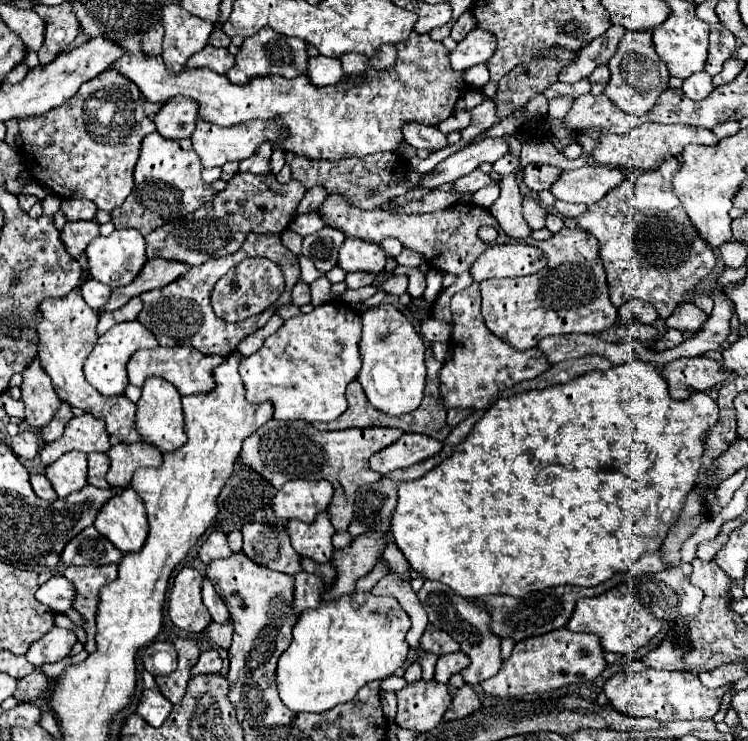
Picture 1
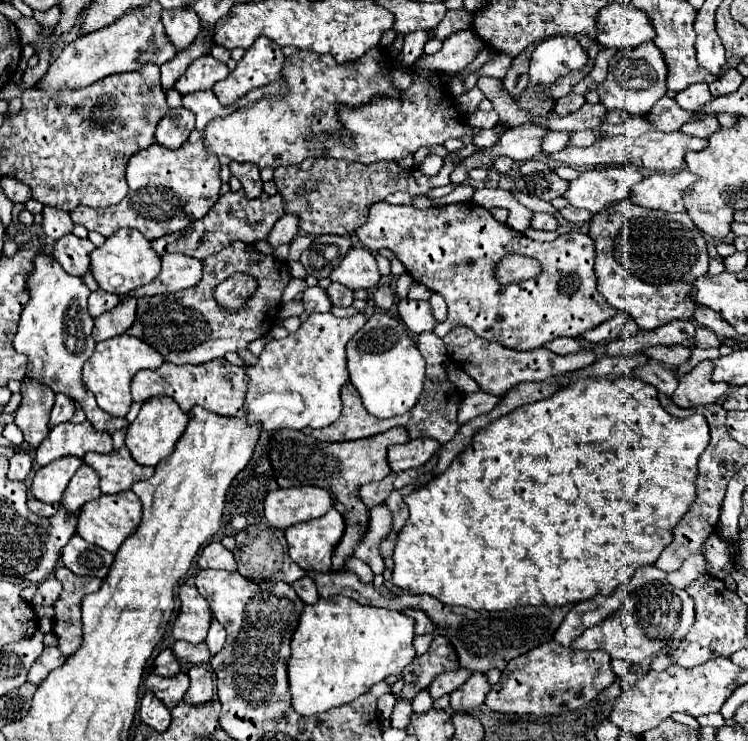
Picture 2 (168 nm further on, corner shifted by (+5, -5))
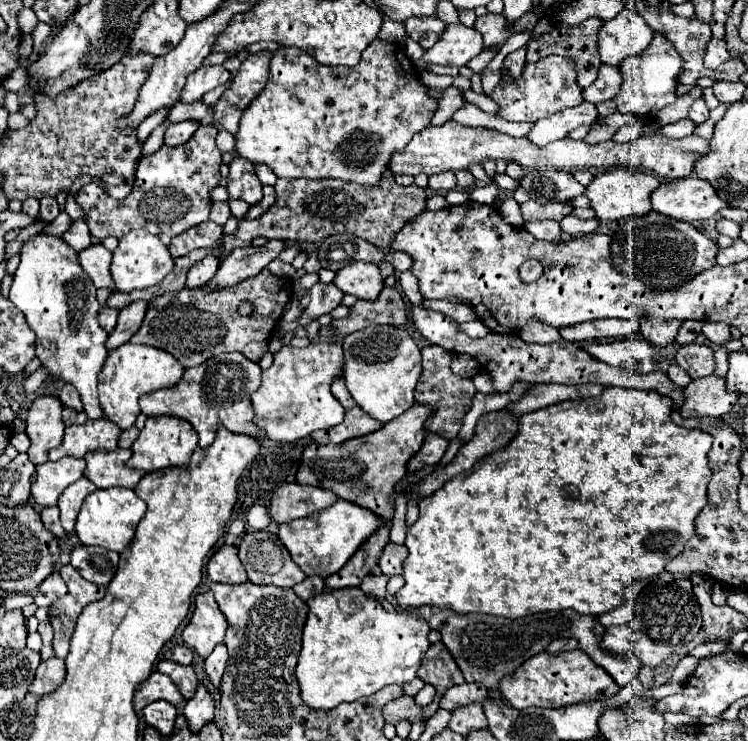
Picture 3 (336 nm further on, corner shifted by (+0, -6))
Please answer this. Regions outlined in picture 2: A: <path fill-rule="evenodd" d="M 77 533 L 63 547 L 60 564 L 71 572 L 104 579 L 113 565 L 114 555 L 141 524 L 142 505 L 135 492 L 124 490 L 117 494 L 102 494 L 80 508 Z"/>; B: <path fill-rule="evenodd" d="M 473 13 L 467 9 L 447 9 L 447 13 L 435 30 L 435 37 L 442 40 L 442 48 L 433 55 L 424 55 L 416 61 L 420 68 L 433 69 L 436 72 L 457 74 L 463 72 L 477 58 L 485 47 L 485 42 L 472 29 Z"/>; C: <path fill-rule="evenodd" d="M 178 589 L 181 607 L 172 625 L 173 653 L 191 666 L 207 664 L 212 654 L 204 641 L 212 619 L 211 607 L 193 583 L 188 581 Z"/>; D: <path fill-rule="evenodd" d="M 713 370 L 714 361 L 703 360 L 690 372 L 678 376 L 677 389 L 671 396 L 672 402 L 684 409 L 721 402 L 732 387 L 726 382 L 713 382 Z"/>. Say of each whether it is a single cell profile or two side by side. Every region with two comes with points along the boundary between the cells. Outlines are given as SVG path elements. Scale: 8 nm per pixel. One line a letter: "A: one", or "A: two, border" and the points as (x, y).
A: two, border (76, 534), (78, 533), (90, 543), (114, 554)
B: two, border (471, 29), (455, 31), (442, 41)
C: two, border (173, 641), (185, 640), (193, 643), (203, 641)
D: one

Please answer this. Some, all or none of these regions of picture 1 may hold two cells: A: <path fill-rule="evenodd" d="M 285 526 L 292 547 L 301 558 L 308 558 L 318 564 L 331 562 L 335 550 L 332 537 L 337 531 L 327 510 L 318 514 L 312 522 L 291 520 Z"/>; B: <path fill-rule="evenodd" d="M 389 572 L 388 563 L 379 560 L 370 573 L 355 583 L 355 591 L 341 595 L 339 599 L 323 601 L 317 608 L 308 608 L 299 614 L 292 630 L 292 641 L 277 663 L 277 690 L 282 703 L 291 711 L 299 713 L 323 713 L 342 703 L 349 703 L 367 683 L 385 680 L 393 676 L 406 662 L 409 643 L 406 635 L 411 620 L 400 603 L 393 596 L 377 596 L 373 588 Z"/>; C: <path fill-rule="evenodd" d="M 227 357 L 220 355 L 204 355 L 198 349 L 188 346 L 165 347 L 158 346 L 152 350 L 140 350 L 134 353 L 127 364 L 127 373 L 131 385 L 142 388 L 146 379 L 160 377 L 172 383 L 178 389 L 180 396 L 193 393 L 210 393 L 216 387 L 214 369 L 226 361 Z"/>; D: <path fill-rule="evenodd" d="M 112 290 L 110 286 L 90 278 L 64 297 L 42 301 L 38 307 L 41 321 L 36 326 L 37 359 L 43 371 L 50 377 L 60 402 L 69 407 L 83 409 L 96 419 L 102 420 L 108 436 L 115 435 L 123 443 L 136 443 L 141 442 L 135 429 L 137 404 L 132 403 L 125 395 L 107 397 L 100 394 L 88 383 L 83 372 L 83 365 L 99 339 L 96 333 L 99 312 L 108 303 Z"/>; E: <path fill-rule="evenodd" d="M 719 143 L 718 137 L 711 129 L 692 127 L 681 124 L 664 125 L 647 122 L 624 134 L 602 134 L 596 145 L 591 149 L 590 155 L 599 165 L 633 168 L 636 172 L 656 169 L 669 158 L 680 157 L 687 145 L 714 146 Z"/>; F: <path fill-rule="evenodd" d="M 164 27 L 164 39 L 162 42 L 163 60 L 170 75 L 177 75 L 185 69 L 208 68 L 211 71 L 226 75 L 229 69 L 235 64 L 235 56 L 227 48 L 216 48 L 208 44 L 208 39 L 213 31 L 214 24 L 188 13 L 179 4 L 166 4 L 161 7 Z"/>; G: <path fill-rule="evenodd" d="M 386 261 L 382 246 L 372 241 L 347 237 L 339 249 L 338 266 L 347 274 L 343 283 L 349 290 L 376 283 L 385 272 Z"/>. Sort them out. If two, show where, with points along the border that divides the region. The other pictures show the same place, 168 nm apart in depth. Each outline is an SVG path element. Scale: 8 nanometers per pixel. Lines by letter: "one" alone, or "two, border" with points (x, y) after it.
A: one
B: one
C: one
D: two, border (81, 286), (81, 297), (98, 312)
E: one
F: two, border (207, 44), (187, 60), (184, 66), (186, 68)
G: two, border (346, 273), (360, 270), (371, 272), (376, 278)

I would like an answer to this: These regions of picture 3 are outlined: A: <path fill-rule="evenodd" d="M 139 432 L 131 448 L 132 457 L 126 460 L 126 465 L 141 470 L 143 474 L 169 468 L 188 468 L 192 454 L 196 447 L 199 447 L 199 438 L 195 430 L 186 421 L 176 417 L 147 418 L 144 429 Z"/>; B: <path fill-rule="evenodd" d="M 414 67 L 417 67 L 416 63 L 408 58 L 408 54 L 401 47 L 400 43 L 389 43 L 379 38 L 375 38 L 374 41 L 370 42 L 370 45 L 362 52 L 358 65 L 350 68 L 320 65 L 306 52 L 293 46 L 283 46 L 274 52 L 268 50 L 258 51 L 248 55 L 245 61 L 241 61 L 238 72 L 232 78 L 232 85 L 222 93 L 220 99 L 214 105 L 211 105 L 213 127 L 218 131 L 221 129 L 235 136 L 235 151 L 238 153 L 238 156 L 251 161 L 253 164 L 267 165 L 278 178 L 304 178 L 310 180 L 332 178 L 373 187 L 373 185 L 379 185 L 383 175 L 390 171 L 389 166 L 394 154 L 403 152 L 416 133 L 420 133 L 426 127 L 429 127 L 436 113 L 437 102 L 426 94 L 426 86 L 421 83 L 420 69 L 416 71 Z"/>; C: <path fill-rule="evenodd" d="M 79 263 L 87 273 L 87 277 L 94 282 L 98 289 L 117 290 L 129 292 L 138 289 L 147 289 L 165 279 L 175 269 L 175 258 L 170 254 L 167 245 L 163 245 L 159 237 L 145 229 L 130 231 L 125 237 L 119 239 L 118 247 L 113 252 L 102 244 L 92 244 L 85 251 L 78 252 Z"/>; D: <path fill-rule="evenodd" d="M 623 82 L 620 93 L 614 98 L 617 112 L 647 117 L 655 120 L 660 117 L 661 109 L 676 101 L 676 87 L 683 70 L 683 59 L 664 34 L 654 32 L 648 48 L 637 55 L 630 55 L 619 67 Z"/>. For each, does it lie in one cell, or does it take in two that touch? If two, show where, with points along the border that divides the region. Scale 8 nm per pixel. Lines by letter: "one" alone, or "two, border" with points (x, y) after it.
A: one
B: two, border (273, 52), (269, 58), (268, 75), (265, 85), (243, 110), (235, 136)
C: two, border (113, 252), (109, 269), (115, 289)
D: one

